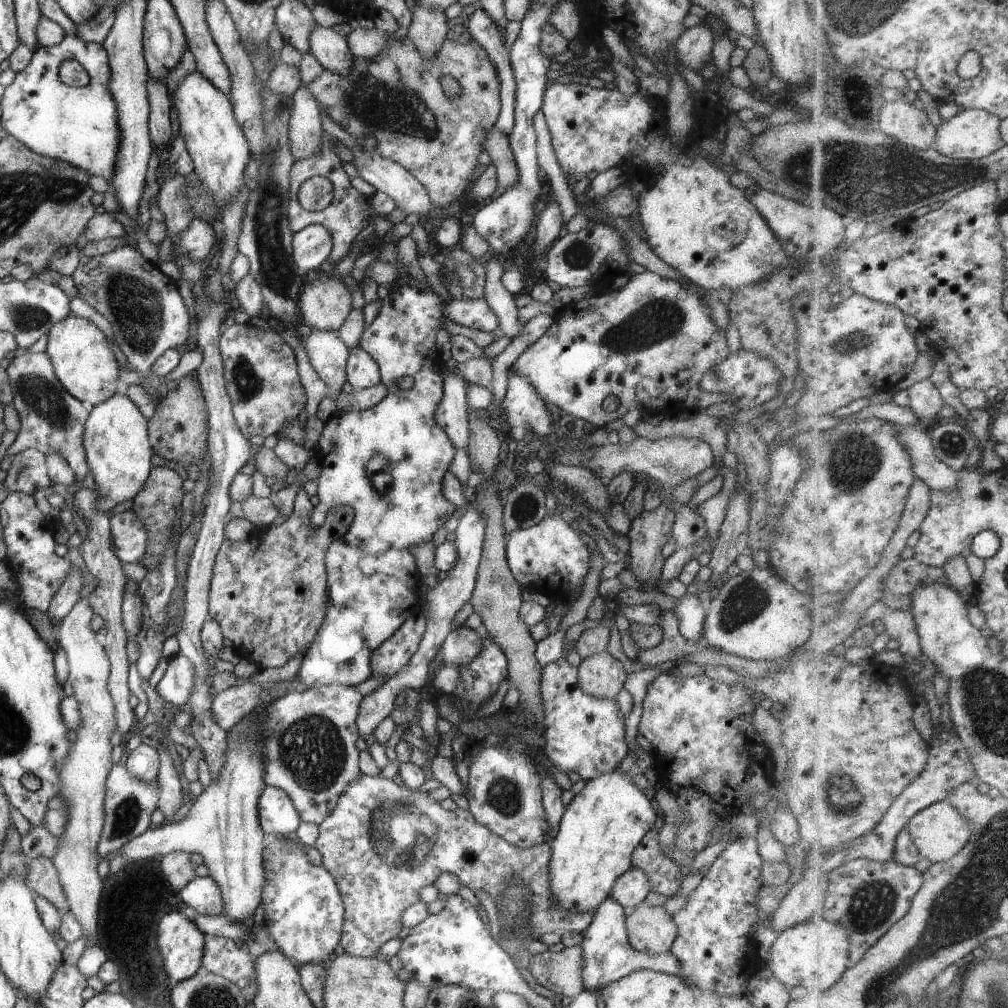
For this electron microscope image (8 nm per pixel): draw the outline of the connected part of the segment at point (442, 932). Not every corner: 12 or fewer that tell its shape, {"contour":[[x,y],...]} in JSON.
{"contour":[[456,894],[396,954],[411,981],[529,995]]}

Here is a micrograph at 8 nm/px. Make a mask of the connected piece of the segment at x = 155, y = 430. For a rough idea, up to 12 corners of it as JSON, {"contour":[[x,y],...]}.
{"contour":[[183,376],[146,422],[149,443],[184,468],[208,456],[203,402]]}

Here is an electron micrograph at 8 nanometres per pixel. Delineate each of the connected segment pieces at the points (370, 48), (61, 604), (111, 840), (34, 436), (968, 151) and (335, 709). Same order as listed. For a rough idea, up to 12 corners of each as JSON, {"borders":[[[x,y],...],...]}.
{"borders":[[[376,27],[356,28],[345,42],[355,58],[370,58],[385,48],[389,37],[404,38],[407,29],[398,27],[385,36]],[[75,566],[49,600],[45,616],[61,620],[80,598]],[[123,764],[105,780],[99,861],[148,829],[157,786]],[[23,350],[5,368],[21,427],[19,448],[55,452],[80,486],[83,424],[46,352]],[[960,108],[937,127],[935,150],[959,161],[1006,146],[1002,120]],[[307,686],[261,712],[263,782],[319,824],[361,774],[361,698]]]}

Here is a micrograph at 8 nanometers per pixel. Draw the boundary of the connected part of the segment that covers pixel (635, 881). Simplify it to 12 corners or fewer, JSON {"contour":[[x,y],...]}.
{"contour":[[629,869],[613,882],[608,897],[624,909],[649,894],[647,876]]}

